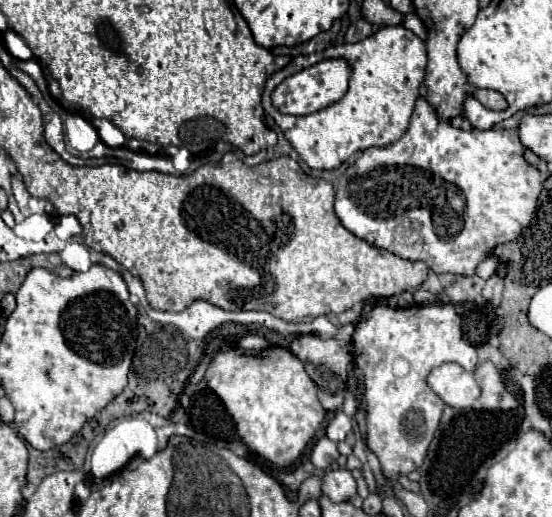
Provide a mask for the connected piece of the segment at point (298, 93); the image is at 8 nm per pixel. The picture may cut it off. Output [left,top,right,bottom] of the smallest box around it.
[272,60,350,116]

